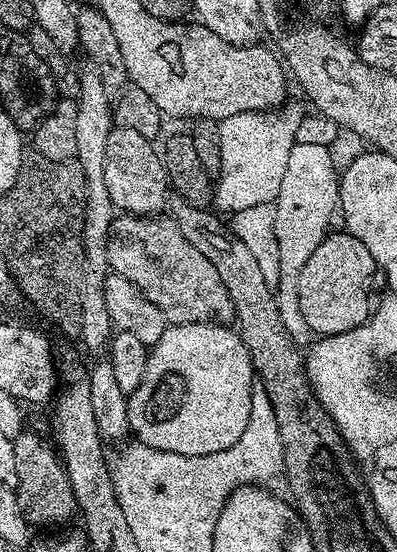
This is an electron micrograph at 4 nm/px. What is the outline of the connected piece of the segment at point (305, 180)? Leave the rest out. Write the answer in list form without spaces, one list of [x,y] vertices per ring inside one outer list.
[[[298,142],[291,146],[287,170],[273,209],[275,238],[279,241],[279,286],[275,293],[279,318],[283,318],[283,326],[292,340],[296,336],[306,336],[312,341],[315,334],[303,319],[303,310],[299,310],[299,270],[303,270],[307,258],[311,258],[315,246],[329,235],[329,223],[339,212],[339,164],[337,168],[332,154],[323,145]]]

